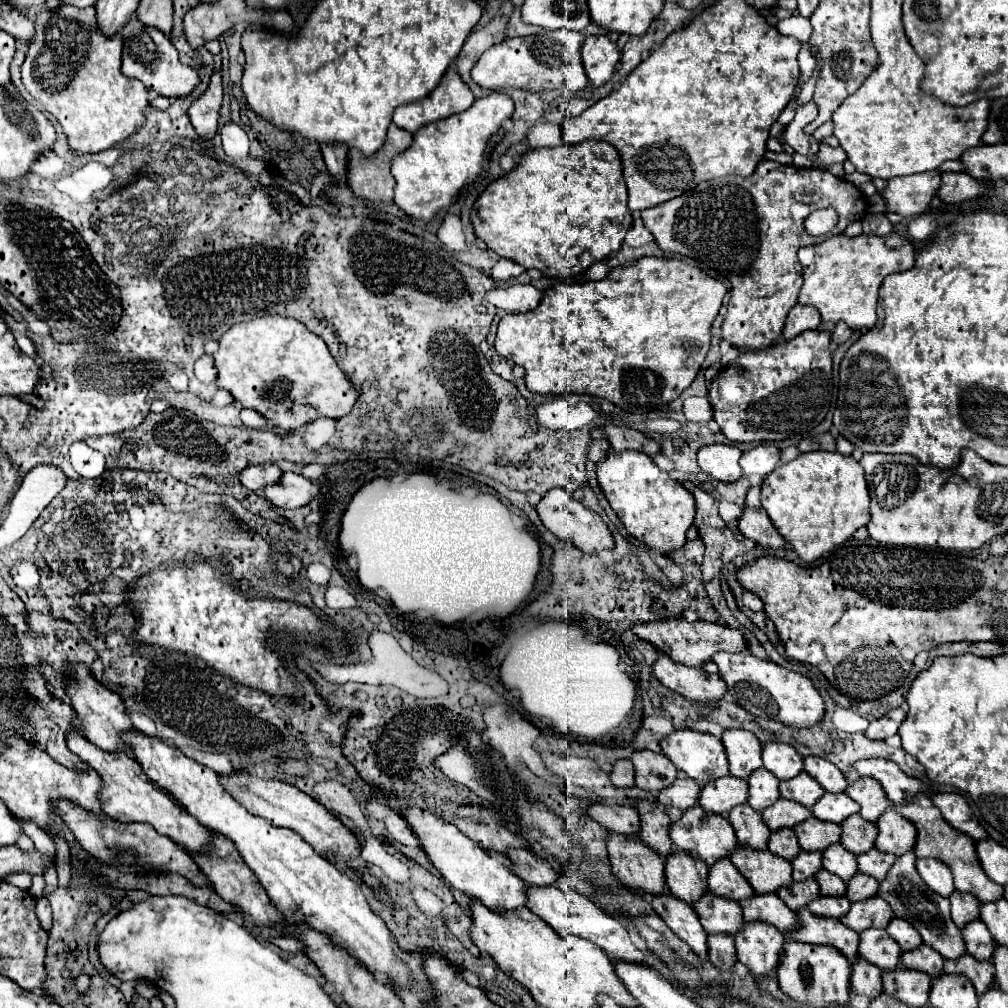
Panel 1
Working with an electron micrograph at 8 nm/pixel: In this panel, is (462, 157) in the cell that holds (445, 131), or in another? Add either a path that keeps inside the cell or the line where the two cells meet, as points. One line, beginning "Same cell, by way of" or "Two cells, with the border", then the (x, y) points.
Same cell, by way of (452, 140)

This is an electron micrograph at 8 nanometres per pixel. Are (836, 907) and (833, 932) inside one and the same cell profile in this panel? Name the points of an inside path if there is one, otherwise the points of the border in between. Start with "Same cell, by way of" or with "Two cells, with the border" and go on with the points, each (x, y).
Two cells, with the border (808, 907), (808, 910), (814, 916), (819, 916), (820, 918), (825, 919), (841, 919)

